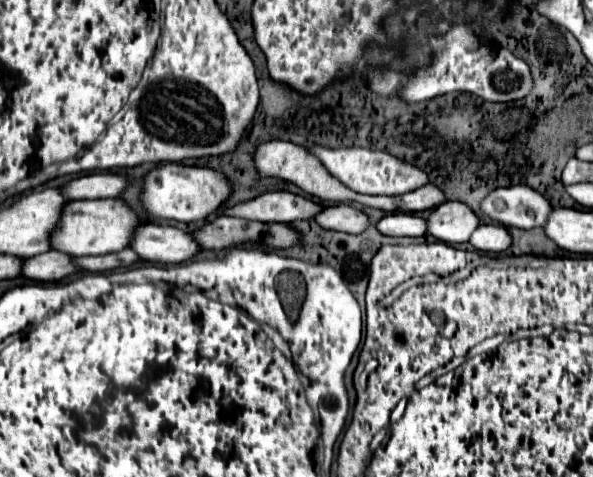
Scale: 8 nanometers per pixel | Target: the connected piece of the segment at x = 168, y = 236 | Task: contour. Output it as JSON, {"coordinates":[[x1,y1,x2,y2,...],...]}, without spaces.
{"coordinates":[[158,224,140,226,134,234,130,248,138,252,144,260,162,264,182,264,202,250,198,248,198,242,192,234,182,232,174,226]]}

